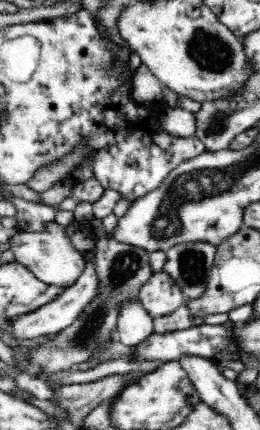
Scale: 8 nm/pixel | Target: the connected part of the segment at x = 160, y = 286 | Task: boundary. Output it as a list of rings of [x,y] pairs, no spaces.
[[[163,269],[152,273],[151,278],[140,288],[137,298],[153,318],[167,316],[185,304],[181,287]]]

